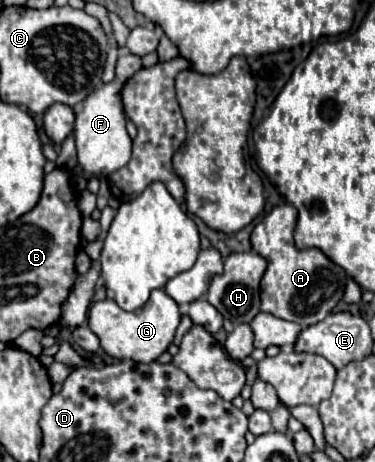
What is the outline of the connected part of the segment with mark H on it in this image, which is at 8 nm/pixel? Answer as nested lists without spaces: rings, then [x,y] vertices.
[[[245,251],[245,253],[231,253],[225,259],[225,271],[221,275],[215,275],[211,285],[209,285],[209,295],[207,301],[233,325],[243,325],[251,323],[255,315],[261,311],[261,297],[259,297],[259,281],[265,273],[267,261],[255,253],[255,251]]]

